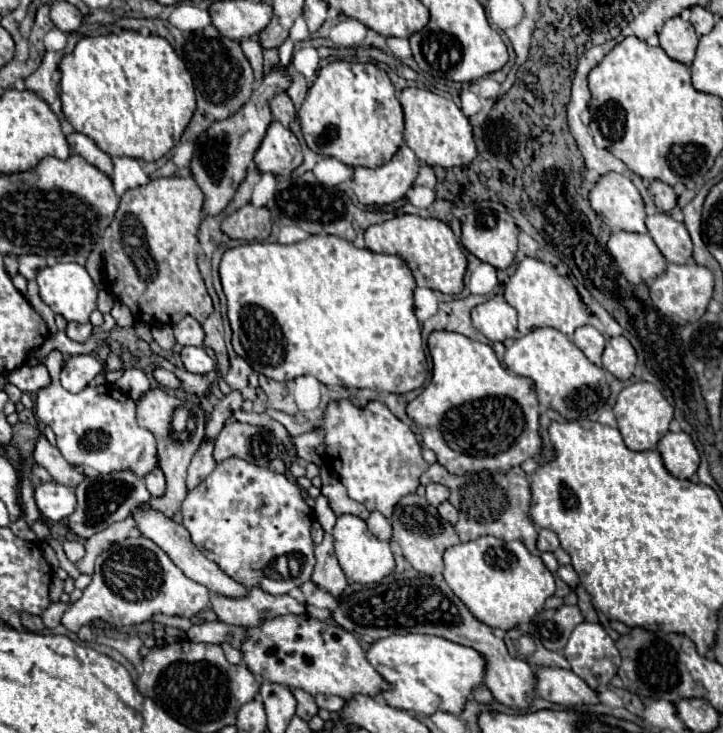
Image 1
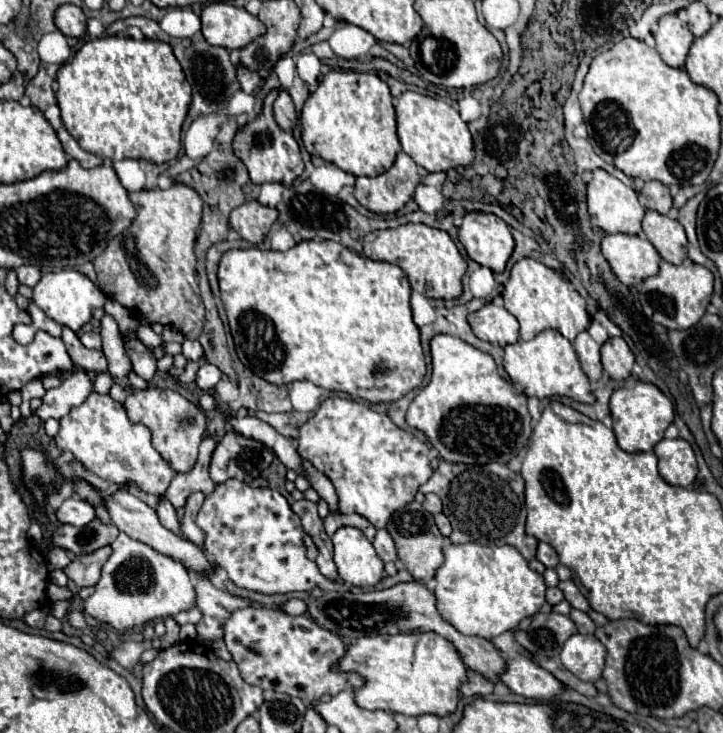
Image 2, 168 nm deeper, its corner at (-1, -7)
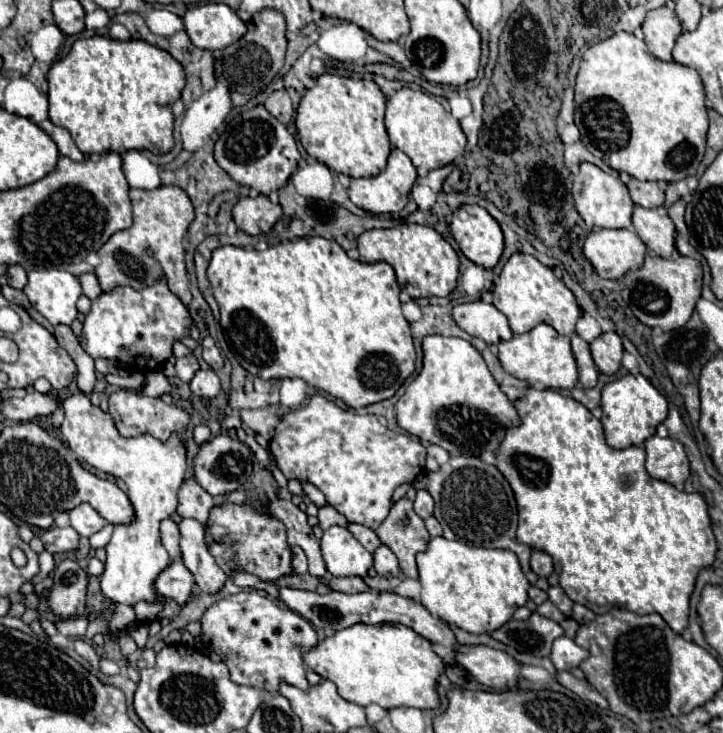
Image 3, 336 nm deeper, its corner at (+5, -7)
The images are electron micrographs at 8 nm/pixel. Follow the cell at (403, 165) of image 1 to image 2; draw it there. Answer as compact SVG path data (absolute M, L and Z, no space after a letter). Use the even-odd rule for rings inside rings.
M398 153L394 165L378 177L358 177L354 185L356 201L372 213L394 213L402 209L420 183L418 165L406 153Z

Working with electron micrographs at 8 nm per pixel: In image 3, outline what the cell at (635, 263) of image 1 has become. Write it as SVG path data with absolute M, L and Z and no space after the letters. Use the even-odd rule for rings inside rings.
M596 229L586 237L582 253L602 279L620 279L626 271L638 269L644 263L646 245L638 235L634 235L634 231L628 229Z

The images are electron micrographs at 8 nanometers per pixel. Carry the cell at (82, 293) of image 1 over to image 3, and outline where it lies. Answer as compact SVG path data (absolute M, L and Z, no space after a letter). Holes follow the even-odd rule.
M60 269L30 271L24 287L32 307L42 313L54 327L70 325L76 315L76 301L82 295L78 277Z

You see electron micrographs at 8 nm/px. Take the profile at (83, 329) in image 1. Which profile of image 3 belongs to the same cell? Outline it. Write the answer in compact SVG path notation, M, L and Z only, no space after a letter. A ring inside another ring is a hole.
M160 277L142 291L114 287L92 299L92 309L84 319L80 345L92 359L110 359L132 373L148 373L166 363L172 355L172 345L188 337L192 323L188 307L168 289L166 279Z

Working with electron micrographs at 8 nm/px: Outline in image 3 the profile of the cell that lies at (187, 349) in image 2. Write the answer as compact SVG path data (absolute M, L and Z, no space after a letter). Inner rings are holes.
M186 355L182 359L176 361L176 375L182 379L182 381L190 381L192 375L198 371L198 361L194 355Z

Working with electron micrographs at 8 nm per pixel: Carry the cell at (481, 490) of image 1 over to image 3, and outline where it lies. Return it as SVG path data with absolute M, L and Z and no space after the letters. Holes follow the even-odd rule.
M452 457L446 465L440 467L440 471L430 473L424 471L414 483L414 489L426 489L436 501L434 517L440 521L444 529L444 537L452 541L460 541L474 547L498 547L508 549L516 553L520 559L522 571L530 575L530 553L532 549L528 545L522 545L516 541L516 501L514 493L504 479L504 475L494 467L482 463L478 457Z

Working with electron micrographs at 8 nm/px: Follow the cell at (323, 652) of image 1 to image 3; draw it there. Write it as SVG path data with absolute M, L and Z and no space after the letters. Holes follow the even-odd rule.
M242 591L212 603L200 617L204 643L222 657L234 683L278 691L282 679L298 689L308 689L302 655L318 645L318 635L302 615L280 605L278 599L262 597L258 591Z

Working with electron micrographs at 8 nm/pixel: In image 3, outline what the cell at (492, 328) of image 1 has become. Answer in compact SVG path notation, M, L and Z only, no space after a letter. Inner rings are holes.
M484 301L456 305L452 309L452 315L460 329L470 333L472 337L486 341L488 345L502 339L512 339L514 335L508 325L508 319L494 305L488 305Z

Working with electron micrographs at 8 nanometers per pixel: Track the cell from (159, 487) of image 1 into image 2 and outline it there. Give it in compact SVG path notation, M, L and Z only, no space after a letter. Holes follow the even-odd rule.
M160 497L160 503L156 507L156 513L160 517L160 523L174 531L174 533L180 533L180 523L178 523L178 517L176 517L176 509L172 507L172 503L166 499L166 497Z

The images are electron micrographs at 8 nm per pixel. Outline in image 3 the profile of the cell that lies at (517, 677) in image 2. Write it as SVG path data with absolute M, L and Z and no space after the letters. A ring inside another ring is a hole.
M464 645L456 649L454 659L468 673L468 677L496 691L510 689L520 679L520 663L508 653L486 645Z

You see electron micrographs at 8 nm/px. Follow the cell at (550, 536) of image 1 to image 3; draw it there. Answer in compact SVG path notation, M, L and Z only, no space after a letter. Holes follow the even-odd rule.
M532 551L532 559L530 559L530 565L532 565L532 571L538 575L538 577L548 577L552 573L552 559L548 553L544 551Z

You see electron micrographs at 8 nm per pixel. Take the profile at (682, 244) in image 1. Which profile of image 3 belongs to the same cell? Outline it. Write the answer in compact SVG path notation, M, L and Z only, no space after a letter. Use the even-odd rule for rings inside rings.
M636 205L632 213L632 225L638 237L646 243L650 251L654 251L660 257L674 255L676 227L666 213L660 213L658 209L646 209L646 207Z

